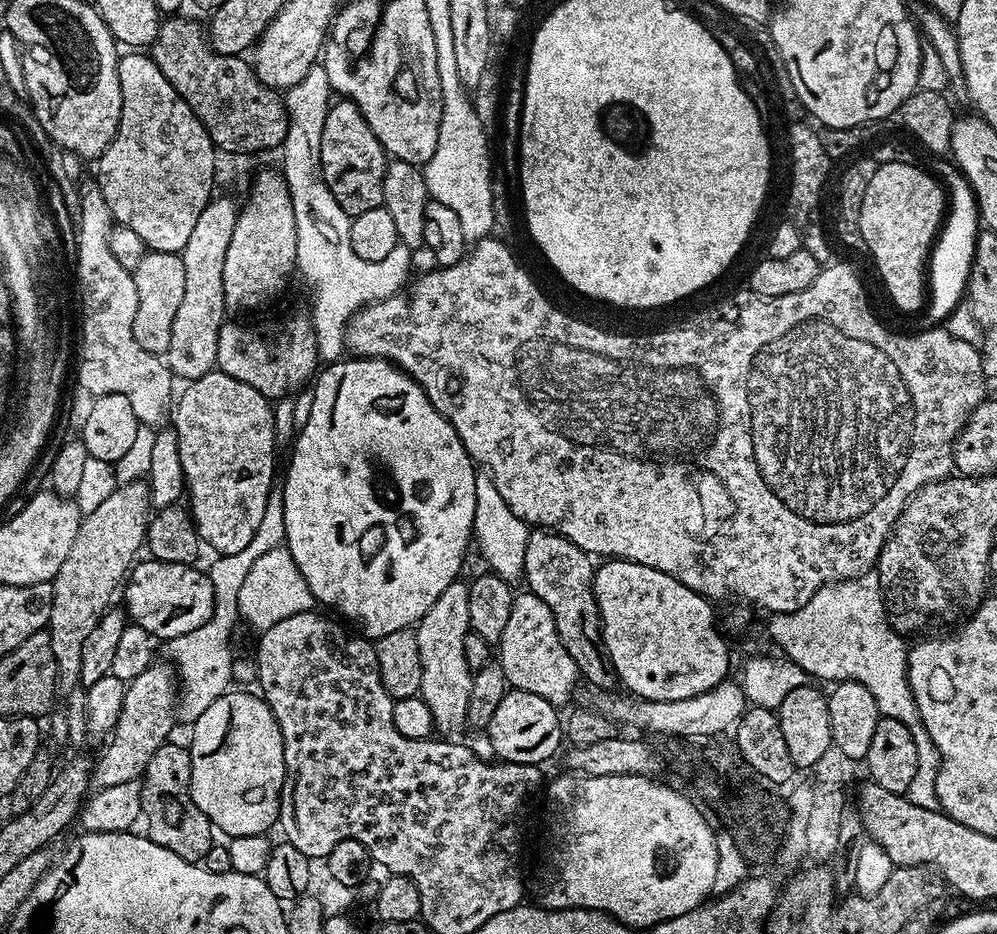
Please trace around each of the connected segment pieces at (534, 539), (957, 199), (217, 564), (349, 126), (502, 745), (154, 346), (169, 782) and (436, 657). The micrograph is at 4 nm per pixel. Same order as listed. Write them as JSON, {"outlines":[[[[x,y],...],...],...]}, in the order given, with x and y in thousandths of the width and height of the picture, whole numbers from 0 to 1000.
{"outlines":[[[[534,567],[530,571],[530,584],[526,594],[525,616],[530,617],[529,633],[535,634],[556,657],[556,670],[560,670],[560,683],[568,692],[568,700],[576,704],[583,725],[602,739],[619,736],[618,719],[606,696],[606,679],[602,670],[602,650],[594,631],[596,600],[576,580],[550,567]]],[[[938,168],[934,183],[951,202],[949,230],[936,260],[931,282],[931,324],[926,337],[922,339],[924,352],[934,352],[944,348],[966,322],[970,302],[978,274],[978,261],[983,247],[982,223],[971,193],[966,184],[951,169]]],[[[275,520],[267,537],[267,550],[263,550],[263,560],[259,563],[255,576],[251,576],[246,587],[239,593],[218,594],[217,601],[207,608],[216,632],[215,653],[211,662],[199,673],[190,679],[181,680],[165,688],[168,708],[175,714],[182,741],[179,745],[178,770],[187,775],[196,774],[204,761],[226,744],[232,738],[233,722],[233,681],[240,667],[241,650],[239,649],[240,633],[247,623],[247,615],[255,607],[255,602],[263,597],[263,593],[282,586],[286,581],[287,550],[285,549],[284,521]]],[[[341,105],[330,115],[327,135],[323,135],[323,152],[321,153],[321,183],[324,187],[331,208],[343,221],[350,233],[359,229],[367,229],[367,225],[375,225],[385,217],[385,187],[391,175],[385,157],[379,152],[375,139],[363,126],[359,113],[354,107]]],[[[507,741],[487,781],[494,803],[502,808],[498,810],[503,815],[545,819],[545,814],[552,813],[561,803],[562,792],[564,797],[564,767],[558,762],[561,762],[559,755],[548,752],[548,747],[540,747],[540,743]]],[[[145,269],[142,281],[131,288],[134,310],[138,310],[138,334],[134,336],[134,362],[142,375],[157,379],[168,378],[171,358],[175,353],[175,340],[183,324],[187,307],[187,285],[185,275],[179,270]]],[[[166,794],[150,812],[140,843],[140,868],[143,881],[148,881],[146,894],[149,899],[166,910],[175,910],[179,919],[192,925],[201,925],[205,915],[213,909],[215,888],[213,881],[195,863],[193,853],[193,806],[181,797]]],[[[458,619],[427,653],[427,657],[416,669],[415,676],[419,683],[419,701],[423,704],[423,734],[420,739],[421,748],[427,752],[431,758],[431,764],[435,764],[437,774],[436,783],[440,784],[461,784],[466,783],[469,774],[469,757],[471,756],[471,739],[473,738],[473,725],[475,717],[467,709],[467,700],[463,697],[463,687],[467,687],[471,666],[471,636],[470,626],[464,624],[464,620]]]]}

